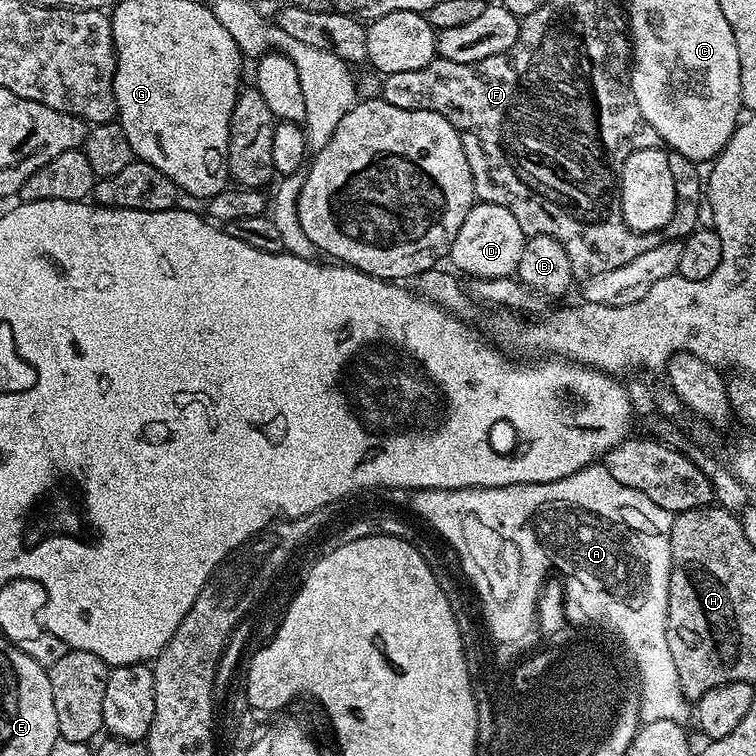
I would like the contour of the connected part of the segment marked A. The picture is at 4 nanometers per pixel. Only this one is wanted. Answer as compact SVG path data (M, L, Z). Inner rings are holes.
M599 463L591 464L589 468L578 470L566 478L558 478L554 482L541 484L511 484L497 488L422 488L411 493L412 508L460 555L460 564L480 599L478 606L480 612L487 612L492 619L492 629L504 638L528 639L531 622L536 619L536 607L542 600L544 581L549 579L551 568L561 572L562 587L565 597L581 612L585 621L592 618L608 620L614 625L614 633L624 643L624 648L629 652L630 660L634 665L635 675L638 677L640 690L640 718L641 721L649 720L674 720L687 721L690 716L690 702L682 694L682 686L678 680L678 670L674 670L674 658L670 658L670 642L668 641L668 599L670 598L670 574L672 573L672 559L670 558L670 530L672 529L673 513L662 510L646 498L638 490L630 490L609 474L608 469Z

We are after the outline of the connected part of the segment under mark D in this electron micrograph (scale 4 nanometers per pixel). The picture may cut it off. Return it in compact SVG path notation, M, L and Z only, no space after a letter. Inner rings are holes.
M473 203L471 210L466 214L466 222L462 222L462 230L458 230L458 238L454 238L452 243L450 261L452 260L453 266L451 267L457 273L465 272L468 278L477 280L503 276L515 277L518 258L522 258L525 239L522 226L518 226L514 214L510 214L506 206Z

